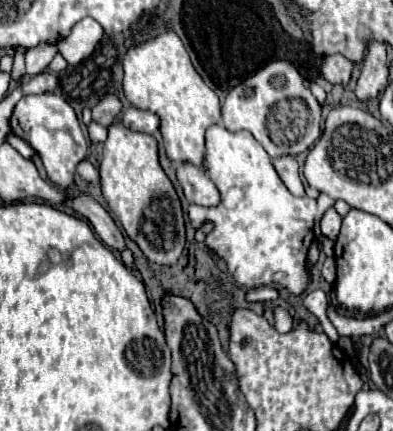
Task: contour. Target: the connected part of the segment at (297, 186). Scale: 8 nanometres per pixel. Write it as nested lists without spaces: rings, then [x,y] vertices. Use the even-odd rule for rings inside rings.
[[[287,155],[285,159],[273,159],[273,165],[281,177],[281,181],[285,183],[285,187],[297,195],[297,197],[305,197],[305,189],[303,189],[303,181],[299,177],[299,165],[297,159],[293,155]]]

